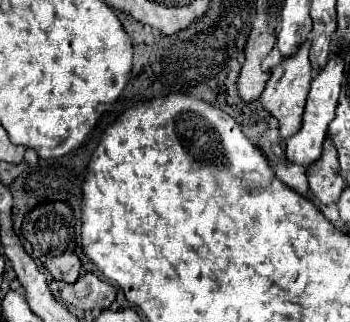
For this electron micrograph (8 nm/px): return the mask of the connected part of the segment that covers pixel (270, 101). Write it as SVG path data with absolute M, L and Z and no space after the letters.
M305 42L303 48L299 48L299 52L293 58L285 58L277 68L273 68L271 78L261 94L263 110L279 120L279 134L285 140L295 136L295 132L299 132L299 128L301 128L301 120L303 120L301 116L305 110L311 78L313 78L313 70L309 64L309 42Z

